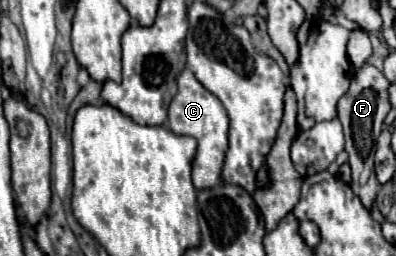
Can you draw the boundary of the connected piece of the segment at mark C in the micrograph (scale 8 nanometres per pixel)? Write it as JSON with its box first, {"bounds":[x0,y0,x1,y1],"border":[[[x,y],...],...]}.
{"bounds":[168,68,228,190],"border":[[[188,68],[178,76],[178,94],[168,106],[168,128],[174,134],[186,134],[198,140],[196,156],[192,160],[192,182],[196,190],[218,184],[224,154],[228,150],[228,114],[222,102],[208,92]]]}

